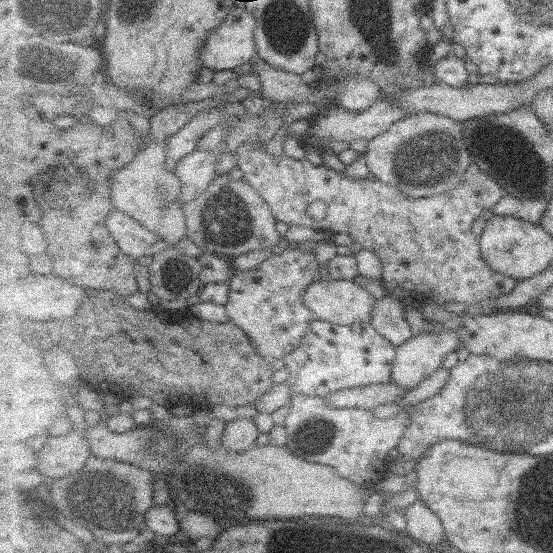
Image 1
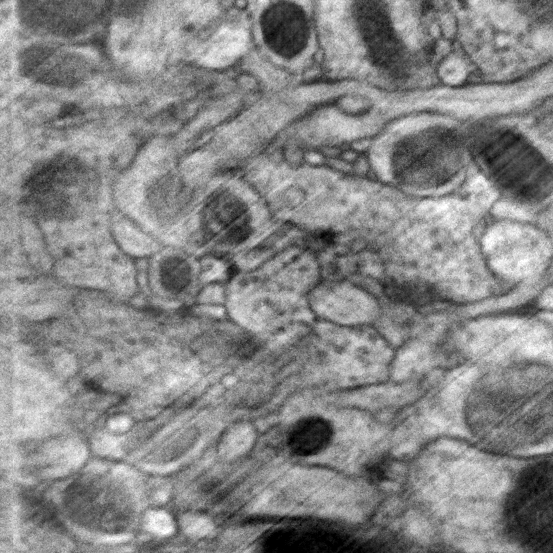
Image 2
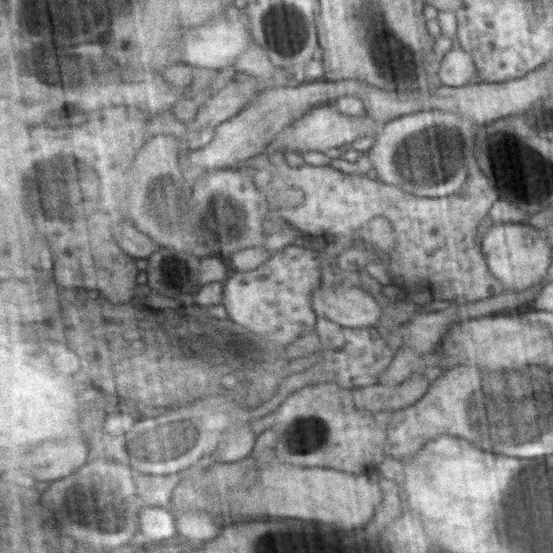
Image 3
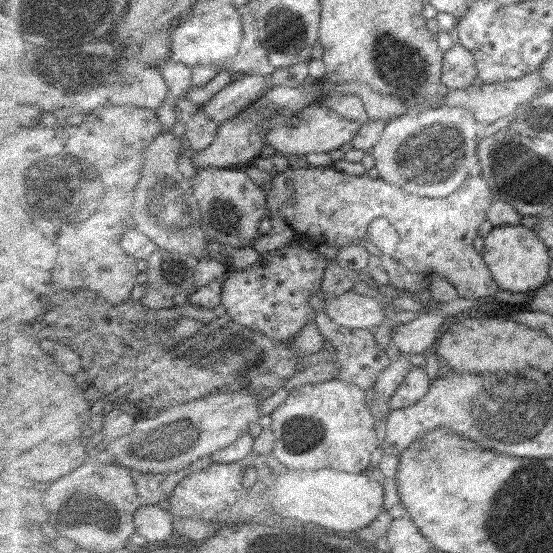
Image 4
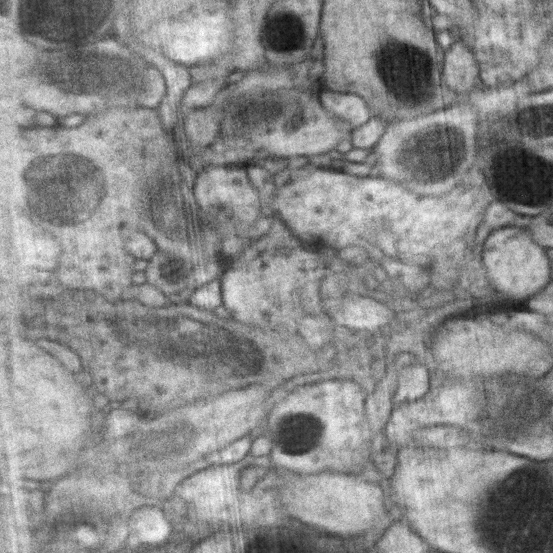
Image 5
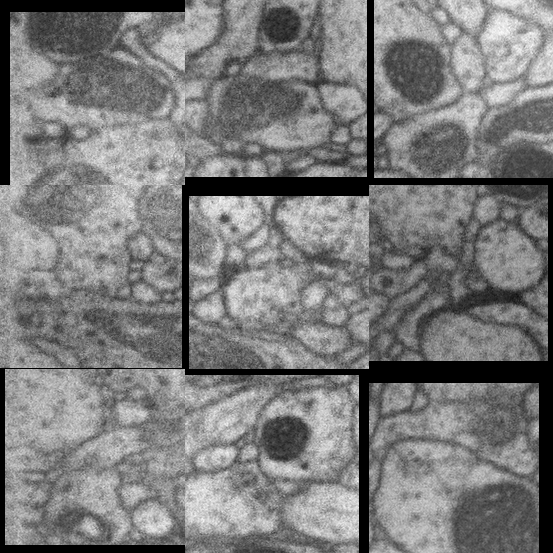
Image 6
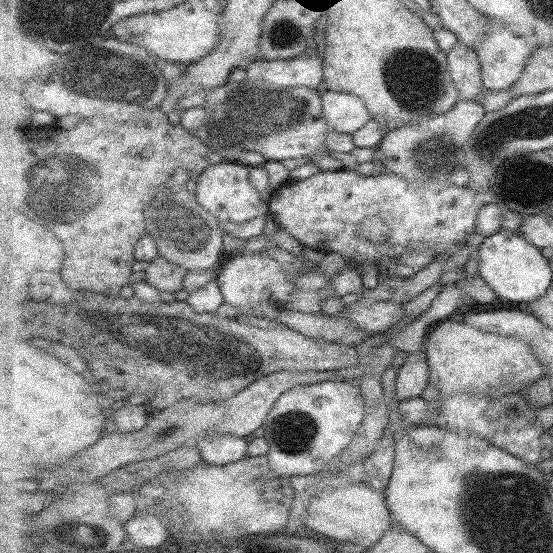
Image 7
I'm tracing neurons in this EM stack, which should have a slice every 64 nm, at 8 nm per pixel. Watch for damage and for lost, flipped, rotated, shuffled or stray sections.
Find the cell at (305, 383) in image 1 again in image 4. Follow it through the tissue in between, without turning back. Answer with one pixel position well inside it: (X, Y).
(357, 354)

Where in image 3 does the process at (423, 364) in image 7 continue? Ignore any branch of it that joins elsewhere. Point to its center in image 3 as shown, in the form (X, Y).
(382, 399)

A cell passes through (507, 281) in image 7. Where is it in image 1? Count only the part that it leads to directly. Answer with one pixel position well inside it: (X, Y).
(512, 247)

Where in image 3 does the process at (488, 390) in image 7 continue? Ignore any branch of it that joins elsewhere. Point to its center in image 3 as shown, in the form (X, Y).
(492, 343)

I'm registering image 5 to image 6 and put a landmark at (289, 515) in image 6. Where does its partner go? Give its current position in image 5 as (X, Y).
(300, 509)

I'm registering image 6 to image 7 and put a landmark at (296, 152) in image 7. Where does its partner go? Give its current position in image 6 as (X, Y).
(294, 144)

